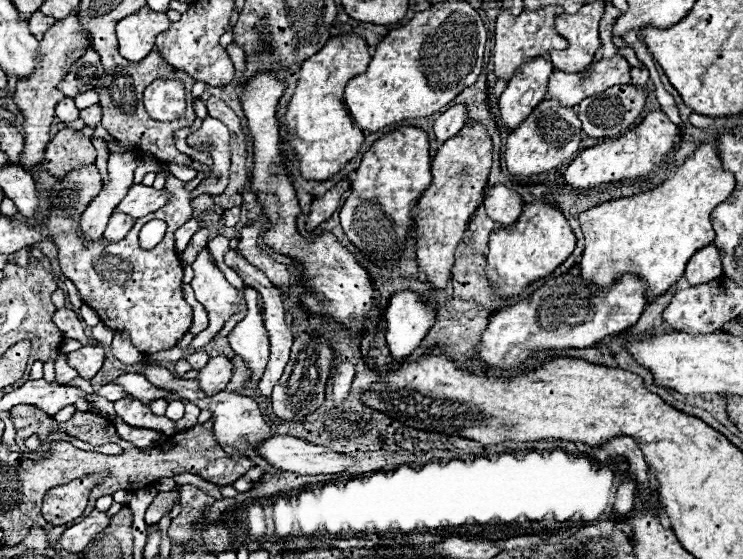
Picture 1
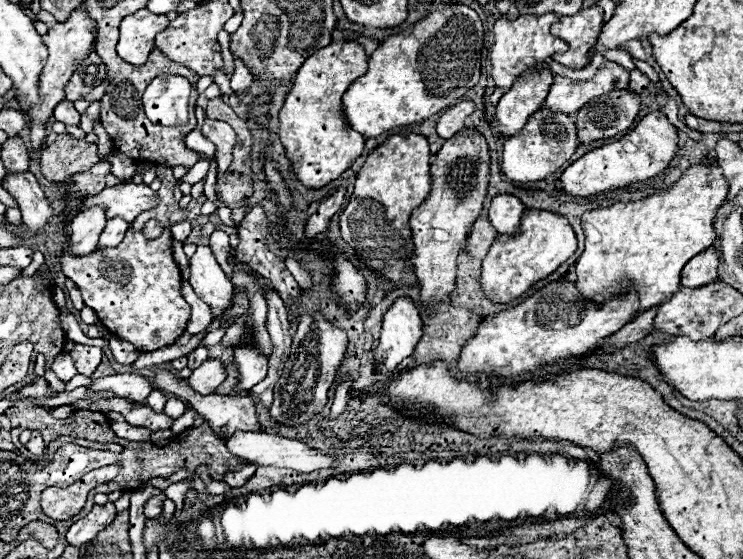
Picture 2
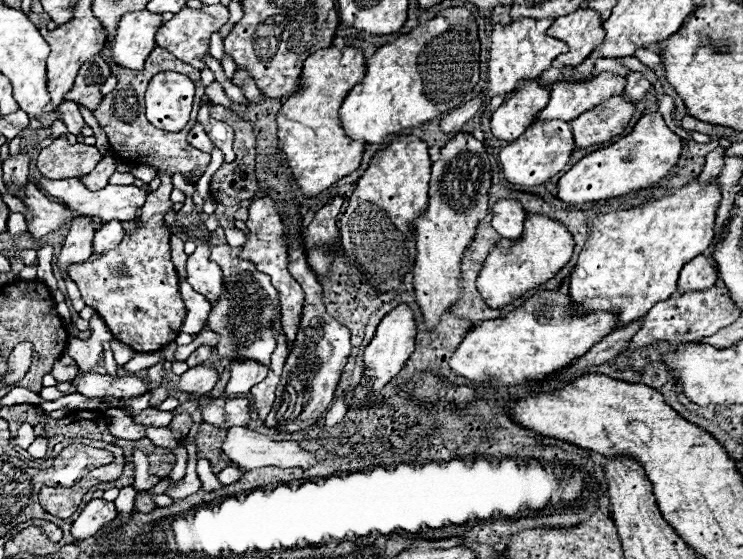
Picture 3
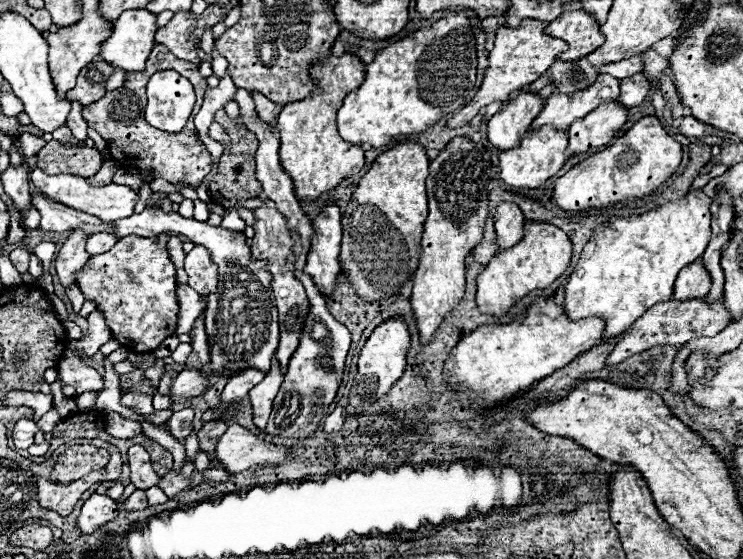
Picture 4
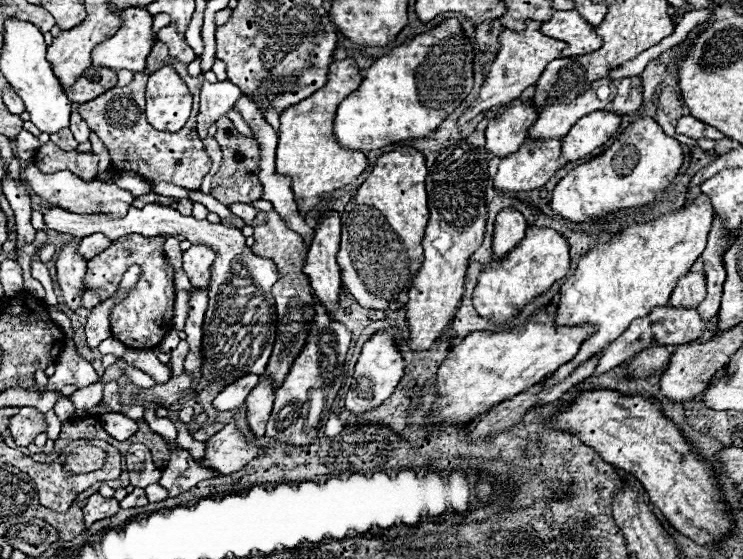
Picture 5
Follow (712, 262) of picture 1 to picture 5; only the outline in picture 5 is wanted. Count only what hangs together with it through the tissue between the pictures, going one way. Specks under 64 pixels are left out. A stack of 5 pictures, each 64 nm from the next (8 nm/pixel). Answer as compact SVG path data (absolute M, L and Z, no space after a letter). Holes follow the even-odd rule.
M688 270L684 276L680 276L680 280L678 280L678 284L670 296L670 304L682 306L682 308L692 308L692 306L698 306L704 298L706 298L704 272Z

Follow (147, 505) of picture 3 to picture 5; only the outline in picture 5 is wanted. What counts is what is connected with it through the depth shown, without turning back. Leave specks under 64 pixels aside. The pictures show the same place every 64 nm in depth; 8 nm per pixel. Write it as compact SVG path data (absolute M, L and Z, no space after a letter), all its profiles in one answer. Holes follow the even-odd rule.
M134 488L134 492L130 492L130 494L120 502L120 506L122 506L124 510L128 510L128 508L138 508L138 506L146 506L146 504L148 504L148 500L146 500L146 494L144 494L142 488Z

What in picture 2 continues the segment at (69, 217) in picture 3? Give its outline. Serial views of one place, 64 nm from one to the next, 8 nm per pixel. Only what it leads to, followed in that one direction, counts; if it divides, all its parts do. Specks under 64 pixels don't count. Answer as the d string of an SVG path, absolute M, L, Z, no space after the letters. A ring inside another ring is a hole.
M32 172L6 174L2 180L2 186L18 202L22 220L24 220L26 228L32 230L34 234L40 232L48 224L48 220L54 216L48 200L44 198L44 192L38 186Z

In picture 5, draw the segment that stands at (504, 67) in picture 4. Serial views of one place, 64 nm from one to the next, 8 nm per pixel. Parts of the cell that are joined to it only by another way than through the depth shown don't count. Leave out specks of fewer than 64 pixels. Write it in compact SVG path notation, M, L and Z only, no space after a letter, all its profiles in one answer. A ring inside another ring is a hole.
M528 20L524 32L514 32L514 30L500 32L500 36L498 36L500 48L498 48L496 58L490 64L490 72L482 84L482 90L476 96L476 100L460 114L458 124L466 124L468 120L478 116L480 112L488 110L490 106L502 106L502 104L516 100L528 86L536 84L536 80L542 76L542 72L550 60L560 58L560 52L566 48L566 44L560 40L554 40L550 36L540 34L540 24L542 22Z

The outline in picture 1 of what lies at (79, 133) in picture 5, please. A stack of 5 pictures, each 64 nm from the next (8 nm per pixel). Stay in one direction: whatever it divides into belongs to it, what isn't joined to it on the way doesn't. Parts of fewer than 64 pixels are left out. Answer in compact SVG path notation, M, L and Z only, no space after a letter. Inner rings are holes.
M64 98L56 104L56 118L62 120L62 122L72 122L78 118L78 108L74 106L74 100L72 98Z

